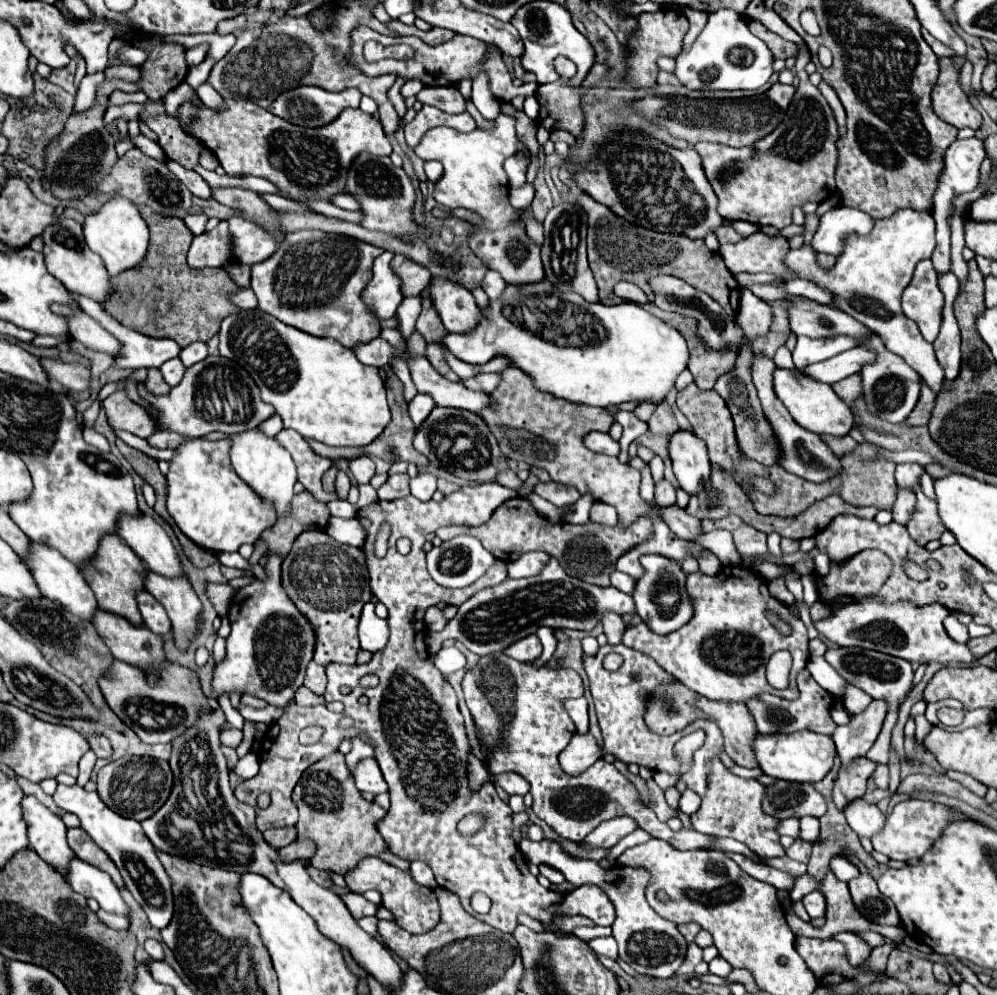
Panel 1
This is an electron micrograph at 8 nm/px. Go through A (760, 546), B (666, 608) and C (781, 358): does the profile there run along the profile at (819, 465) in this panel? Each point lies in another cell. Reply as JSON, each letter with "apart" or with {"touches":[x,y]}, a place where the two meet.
{"A":"apart","B":"apart","C":{"touches":[774,362]}}

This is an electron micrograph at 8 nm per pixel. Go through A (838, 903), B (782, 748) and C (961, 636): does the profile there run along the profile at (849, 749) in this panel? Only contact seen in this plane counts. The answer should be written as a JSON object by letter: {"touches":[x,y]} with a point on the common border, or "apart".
{"A":"apart","B":{"touches":[834,745]},"C":"apart"}

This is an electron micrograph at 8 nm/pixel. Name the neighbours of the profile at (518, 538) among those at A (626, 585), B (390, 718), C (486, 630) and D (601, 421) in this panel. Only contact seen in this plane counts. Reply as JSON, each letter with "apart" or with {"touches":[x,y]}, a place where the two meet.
{"A":{"touches":[609,576]},"B":{"touches":[481,523]},"C":{"touches":[576,577]},"D":{"touches":[630,523]}}

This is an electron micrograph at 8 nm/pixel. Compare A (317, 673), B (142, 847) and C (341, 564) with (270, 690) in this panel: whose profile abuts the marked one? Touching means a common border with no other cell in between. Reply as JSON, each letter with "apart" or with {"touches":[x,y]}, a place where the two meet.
{"A":{"touches":[305,672]},"B":"apart","C":{"touches":[298,608]}}

